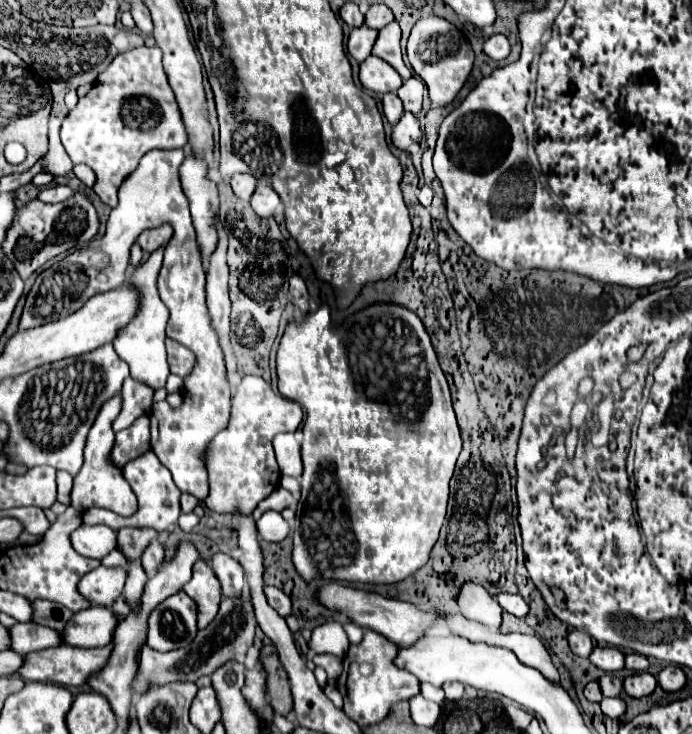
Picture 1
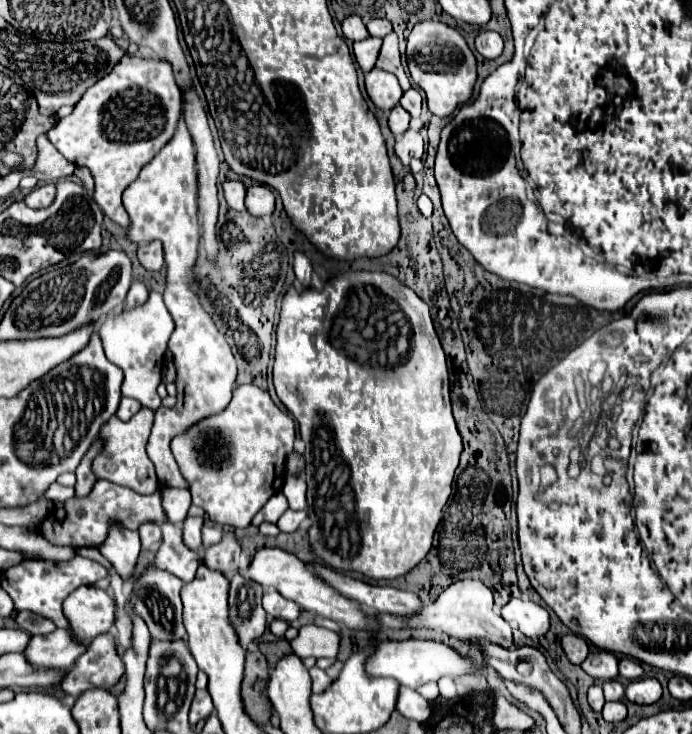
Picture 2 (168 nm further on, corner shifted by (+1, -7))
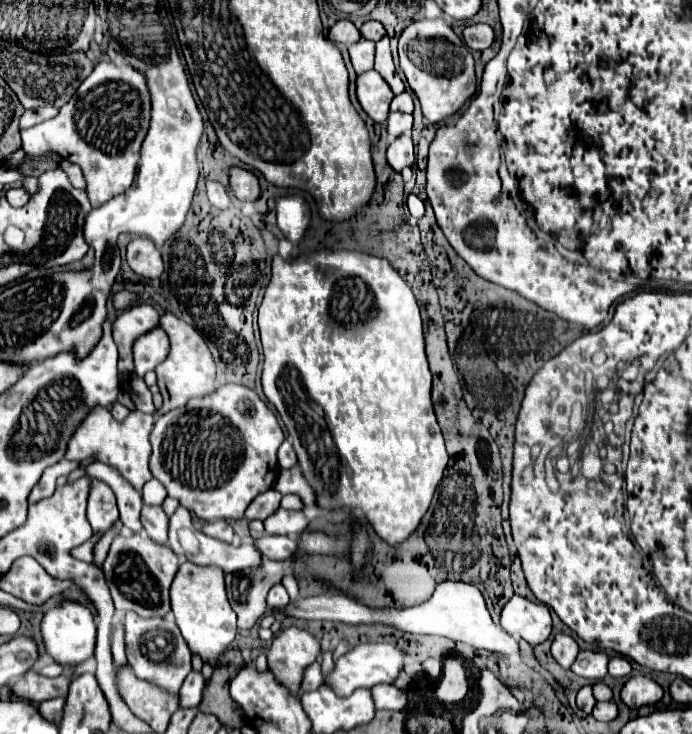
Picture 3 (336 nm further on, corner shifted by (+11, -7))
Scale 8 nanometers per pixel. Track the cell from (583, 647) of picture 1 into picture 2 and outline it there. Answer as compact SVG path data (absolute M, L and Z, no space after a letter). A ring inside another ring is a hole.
M567 634L567 636L563 636L561 646L563 646L567 658L569 658L573 664L581 664L581 662L587 658L587 654L589 654L589 646L587 646L585 638L581 638L581 636L577 636L577 634Z

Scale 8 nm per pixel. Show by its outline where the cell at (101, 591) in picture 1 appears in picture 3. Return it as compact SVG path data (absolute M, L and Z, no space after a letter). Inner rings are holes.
M63 602L61 606L55 606L45 612L41 622L41 636L47 654L61 666L77 668L81 662L85 662L89 656L93 656L95 650L95 622L91 612L75 602Z

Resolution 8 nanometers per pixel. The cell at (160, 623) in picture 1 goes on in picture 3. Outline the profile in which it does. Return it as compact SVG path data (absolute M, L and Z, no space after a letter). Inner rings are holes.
M143 532L119 534L111 542L109 554L101 568L105 574L107 586L111 590L115 608L119 612L133 610L143 618L149 618L149 616L165 616L171 610L169 586L179 568L179 558L175 552L171 552L169 546L161 546L149 540L149 536Z

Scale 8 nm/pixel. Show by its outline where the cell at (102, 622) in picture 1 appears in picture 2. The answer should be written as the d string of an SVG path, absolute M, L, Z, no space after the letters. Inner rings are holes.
M57 628L45 636L33 636L25 656L33 666L67 670L87 648L89 644L79 644L75 636L71 636L69 628Z

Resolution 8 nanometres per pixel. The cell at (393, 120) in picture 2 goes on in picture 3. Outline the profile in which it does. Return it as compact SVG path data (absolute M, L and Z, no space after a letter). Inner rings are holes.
M391 112L387 118L387 130L391 138L401 136L403 132L407 132L413 124L413 116L411 114L401 114L401 112Z

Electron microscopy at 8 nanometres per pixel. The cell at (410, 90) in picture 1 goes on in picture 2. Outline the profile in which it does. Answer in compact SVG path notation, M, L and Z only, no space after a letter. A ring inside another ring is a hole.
M409 88L409 90L403 94L403 98L401 98L401 106L403 106L413 118L419 118L422 104L423 98L415 88Z

